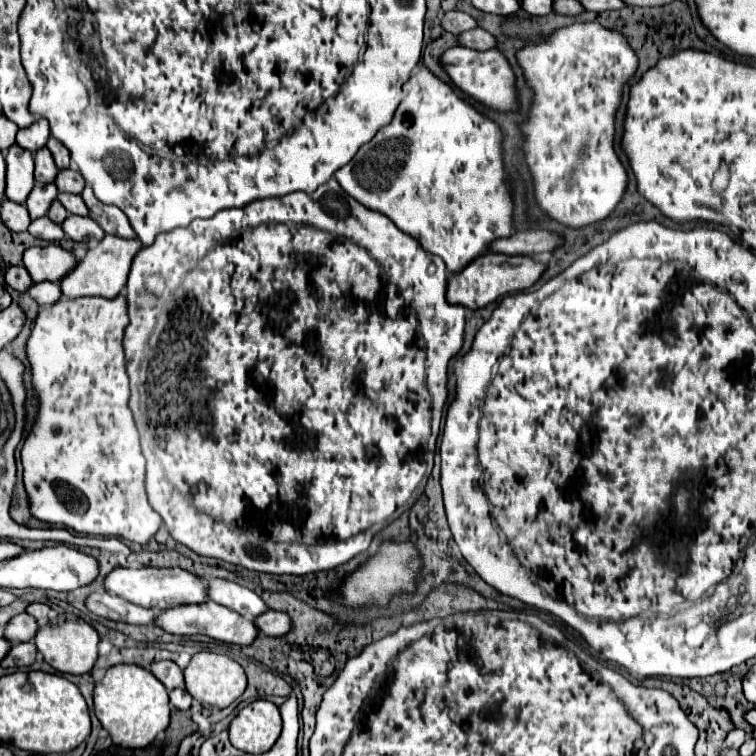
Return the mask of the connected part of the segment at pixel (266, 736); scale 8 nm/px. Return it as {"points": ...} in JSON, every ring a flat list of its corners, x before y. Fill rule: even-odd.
{"points":[[256,700,248,704,230,724,230,742,248,754,260,754,274,746,282,732,282,718,276,704]]}

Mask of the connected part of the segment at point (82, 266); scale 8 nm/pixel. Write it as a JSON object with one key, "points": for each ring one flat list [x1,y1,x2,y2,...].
{"points":[[104,236,98,242,98,246,94,246,92,250,86,252,86,256,78,262,76,270,72,270,72,274,62,278,62,282,60,282,62,294,68,298,78,298,78,296,116,298,126,286,132,260,140,248,142,248,142,242,138,238,126,240,126,238,118,238,118,236]]}

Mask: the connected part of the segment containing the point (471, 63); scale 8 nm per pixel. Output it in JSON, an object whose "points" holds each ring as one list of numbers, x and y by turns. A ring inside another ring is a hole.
{"points":[[456,46,456,48,450,48,448,52,442,54,442,64,444,64,448,76,452,78,452,82,462,92,484,102,486,106,492,106,492,108,498,108,498,110,518,112,520,106,518,106,516,76,514,76,510,62,506,60,506,56,500,50,492,48,492,50,486,50,486,52,478,52,478,50,472,50,472,48]]}

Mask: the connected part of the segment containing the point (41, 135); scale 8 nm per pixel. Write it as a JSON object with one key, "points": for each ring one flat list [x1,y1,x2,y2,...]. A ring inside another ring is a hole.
{"points":[[40,118,32,126,18,130,16,144,22,146,22,148,26,148,26,150,30,150,30,152,36,152,36,150,40,150,40,148,46,146,48,136,50,136,48,122,46,122,46,118]]}

